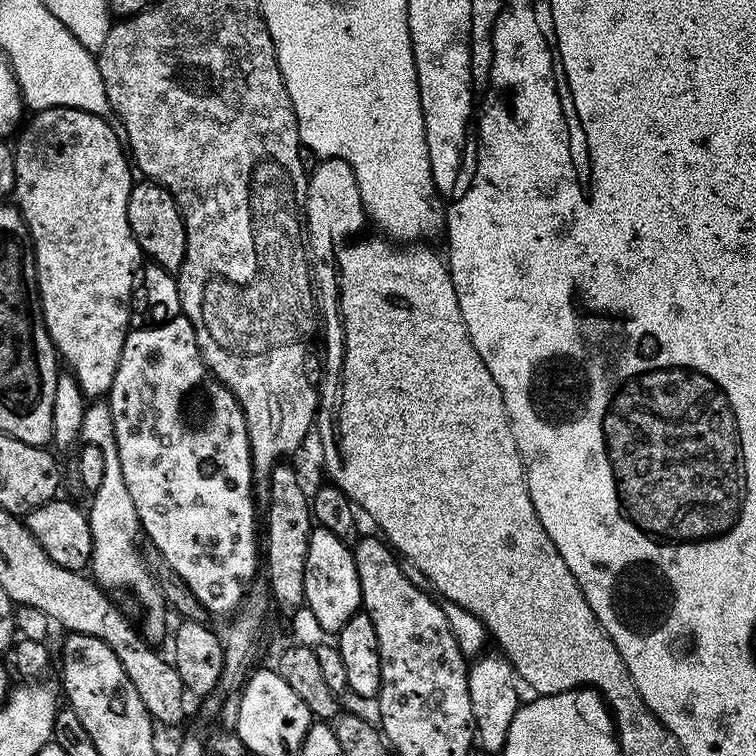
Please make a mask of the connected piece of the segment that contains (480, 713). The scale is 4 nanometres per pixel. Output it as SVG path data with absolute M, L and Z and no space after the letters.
M484 654L473 659L468 669L474 740L479 751L481 748L484 752L500 754L506 746L506 738L510 734L510 722L514 722L514 714L520 709L522 697L516 689L518 677L512 671L511 662L503 654L488 655Z

